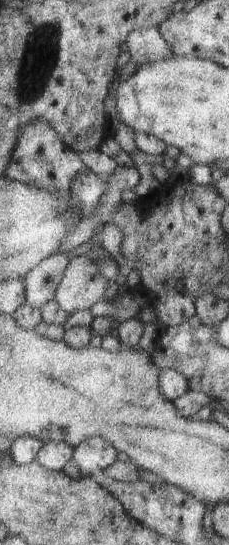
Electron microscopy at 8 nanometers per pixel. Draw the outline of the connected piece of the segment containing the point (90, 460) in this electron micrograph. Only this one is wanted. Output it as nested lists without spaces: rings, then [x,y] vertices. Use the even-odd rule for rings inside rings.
[[[103,437],[90,438],[76,447],[74,461],[80,467],[82,476],[92,477],[93,473],[103,473],[107,468],[115,465],[119,459],[119,452],[108,439]]]

